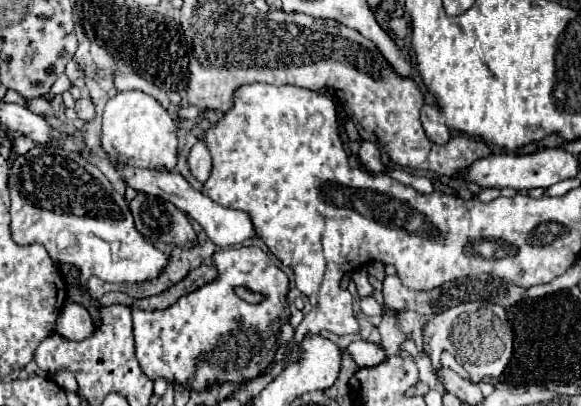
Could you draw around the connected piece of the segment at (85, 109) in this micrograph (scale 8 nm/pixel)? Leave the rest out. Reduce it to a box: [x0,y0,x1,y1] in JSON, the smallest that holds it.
[74,96,94,122]

